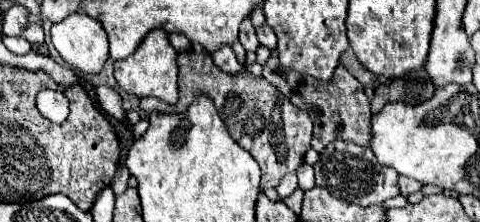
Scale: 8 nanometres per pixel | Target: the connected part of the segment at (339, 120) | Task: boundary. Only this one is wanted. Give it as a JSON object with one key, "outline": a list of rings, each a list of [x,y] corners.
{"outline":[[[269,57],[267,65],[263,67],[263,77],[271,85],[275,85],[295,107],[309,113],[309,117],[313,119],[311,147],[315,151],[323,151],[335,139],[353,141],[363,147],[371,145],[371,105],[369,105],[369,99],[363,93],[363,85],[343,65],[339,65],[335,69],[335,77],[329,83],[325,83],[325,81],[315,81],[313,77],[301,75],[291,69],[283,69],[279,65],[277,57]]]}

